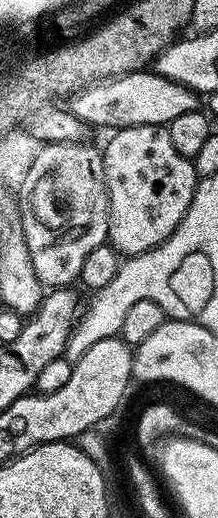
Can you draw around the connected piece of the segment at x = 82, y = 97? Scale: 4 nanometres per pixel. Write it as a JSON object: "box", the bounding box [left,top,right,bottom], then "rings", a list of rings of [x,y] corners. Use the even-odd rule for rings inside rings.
{"box":[66,69,202,131],"rings":[[[145,69],[87,83],[67,98],[66,107],[89,126],[108,127],[110,131],[117,131],[144,124],[167,126],[179,114],[201,110],[202,99],[188,87]]]}

